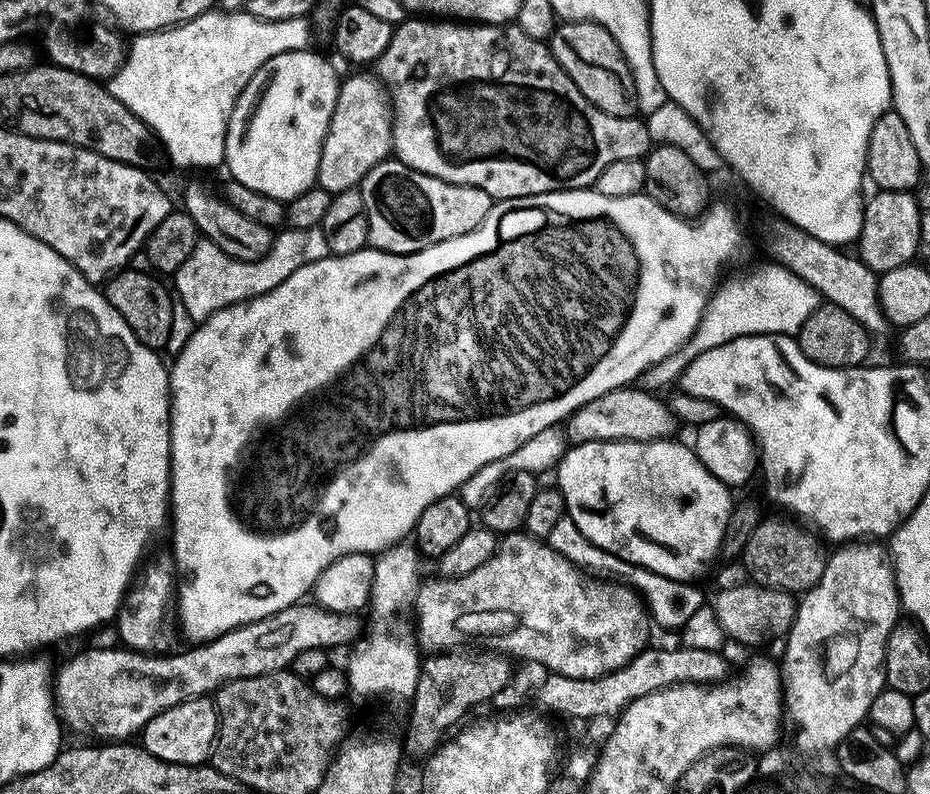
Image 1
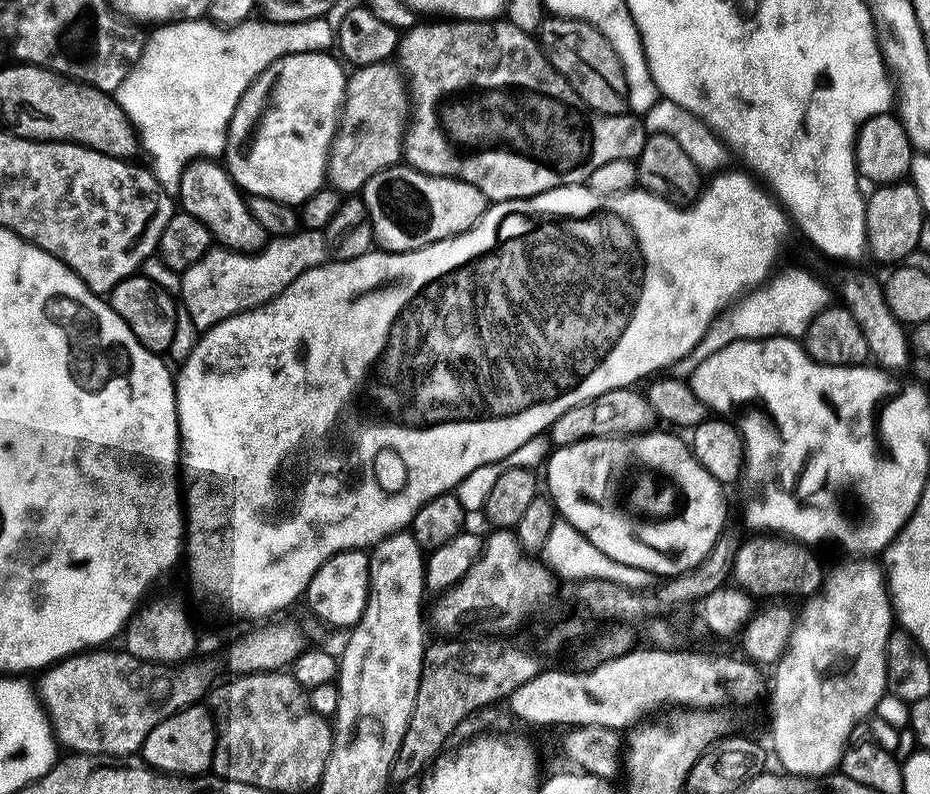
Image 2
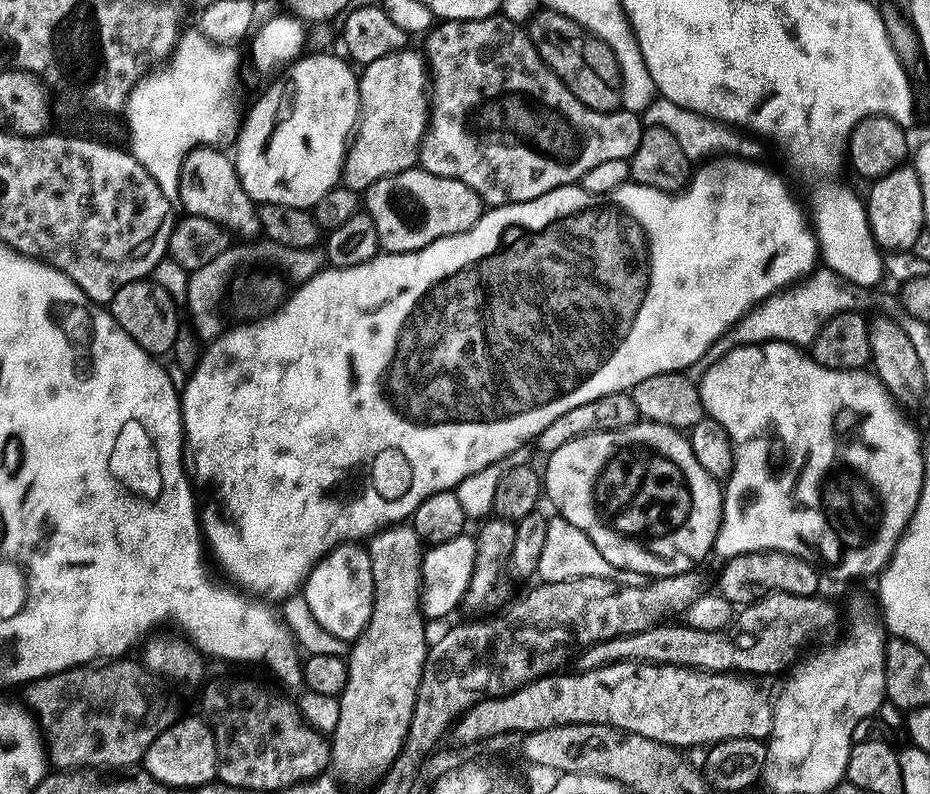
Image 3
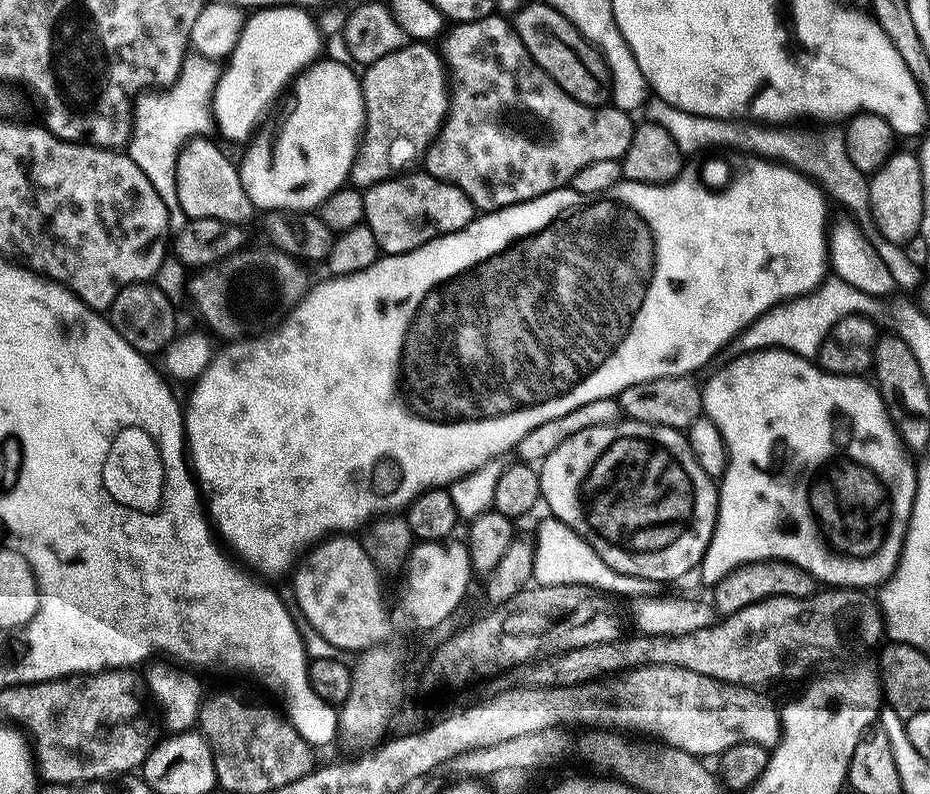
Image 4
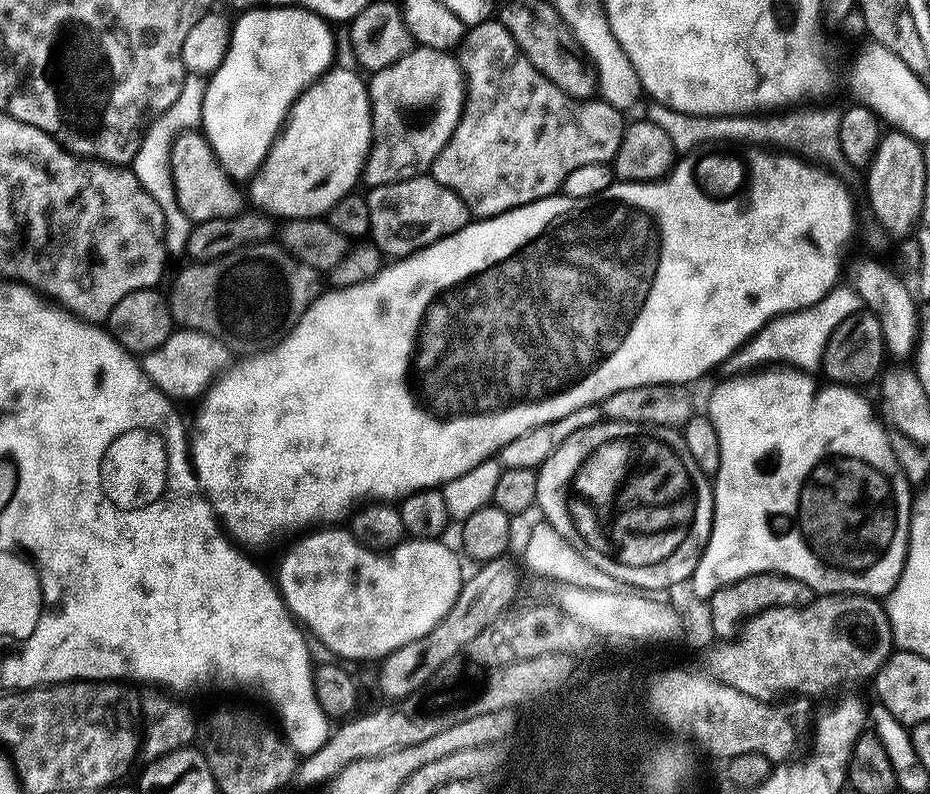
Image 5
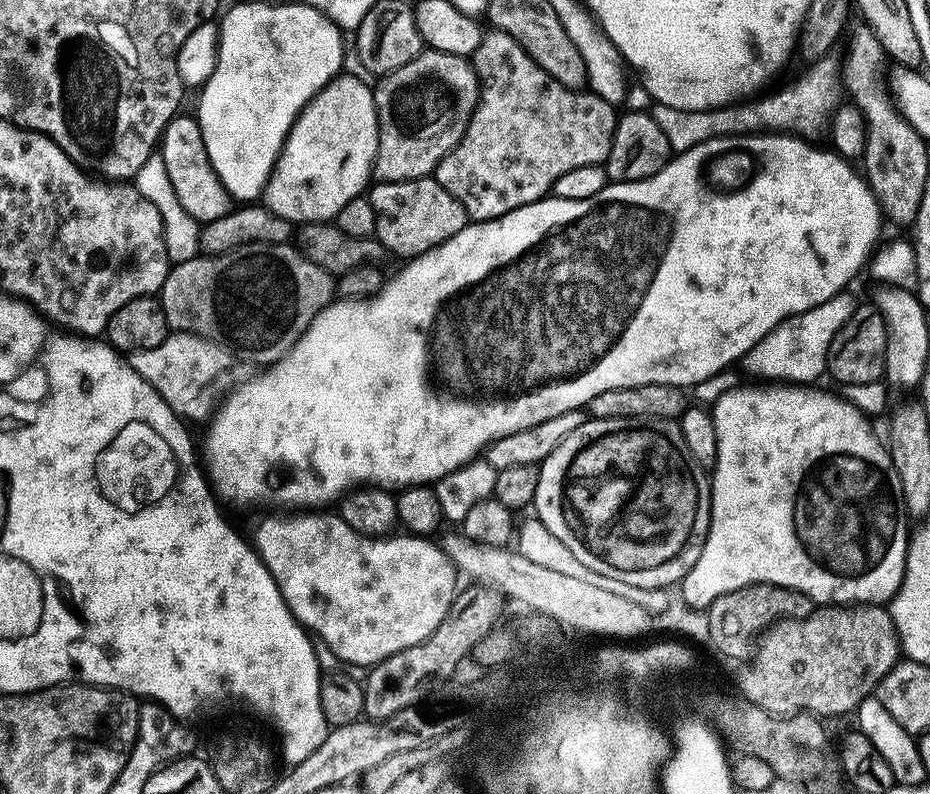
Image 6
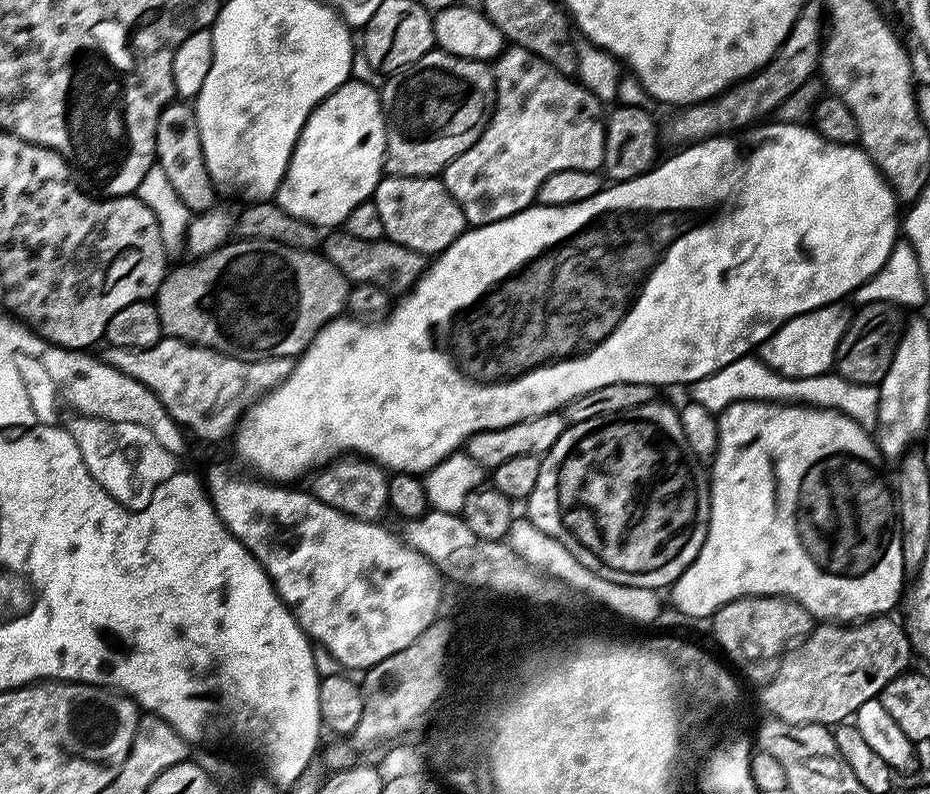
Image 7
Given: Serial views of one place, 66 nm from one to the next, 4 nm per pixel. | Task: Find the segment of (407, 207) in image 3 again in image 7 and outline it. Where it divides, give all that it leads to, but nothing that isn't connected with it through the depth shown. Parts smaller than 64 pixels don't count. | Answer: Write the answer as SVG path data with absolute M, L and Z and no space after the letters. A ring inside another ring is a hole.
M385 175L378 182L376 192L371 199L378 206L378 214L382 217L385 237L398 246L406 246L410 250L420 252L426 258L435 257L446 251L466 230L459 202L446 190L443 179L434 176Z

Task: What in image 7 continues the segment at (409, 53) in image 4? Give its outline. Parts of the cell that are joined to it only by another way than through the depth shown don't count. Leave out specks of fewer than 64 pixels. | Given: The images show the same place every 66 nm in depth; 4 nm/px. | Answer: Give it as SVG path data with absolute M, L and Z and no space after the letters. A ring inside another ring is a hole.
M433 50L425 54L423 63L432 64L432 68L416 66L389 75L379 89L380 105L384 108L384 121L388 127L384 171L390 176L439 177L444 167L458 158L458 154L470 150L470 146L478 142L496 99L496 80L485 61L467 60Z

